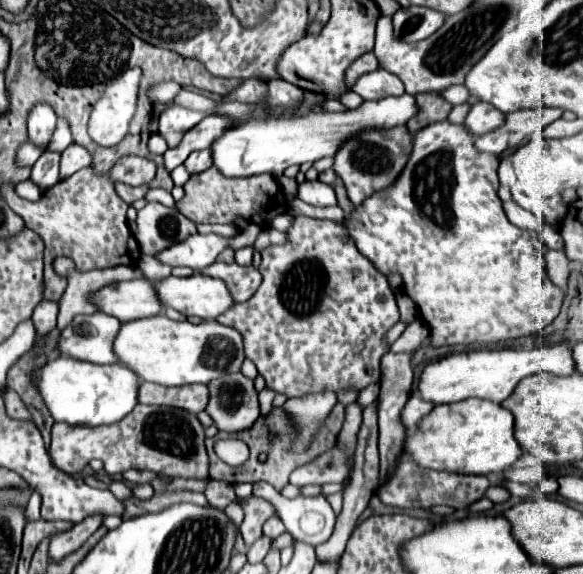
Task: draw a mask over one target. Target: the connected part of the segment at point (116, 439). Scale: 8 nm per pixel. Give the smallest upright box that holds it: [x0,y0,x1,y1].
[49,404,209,478]

